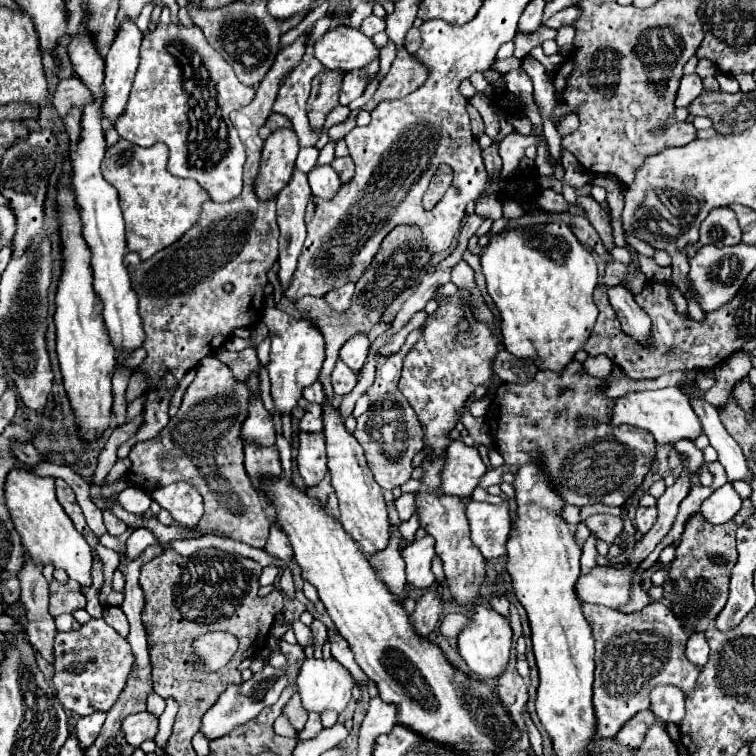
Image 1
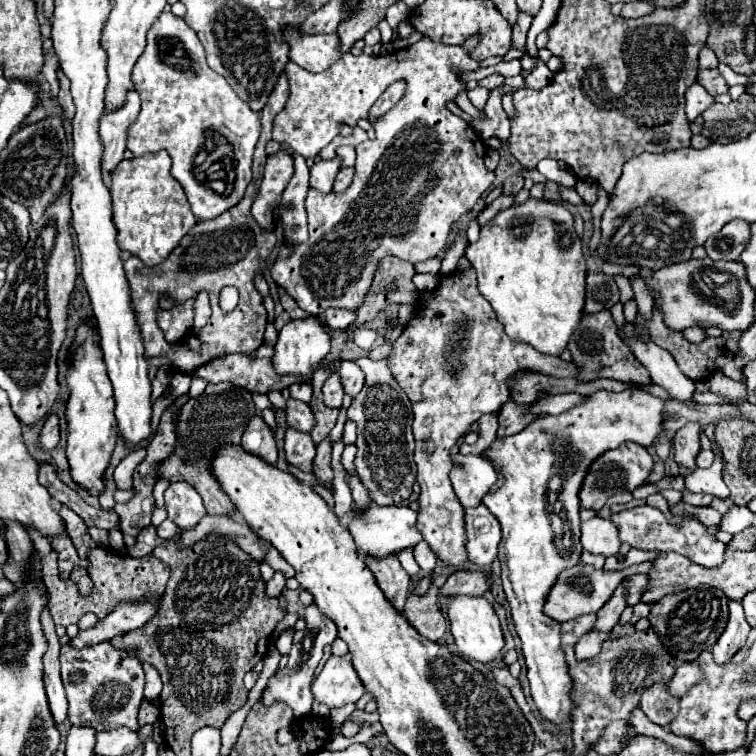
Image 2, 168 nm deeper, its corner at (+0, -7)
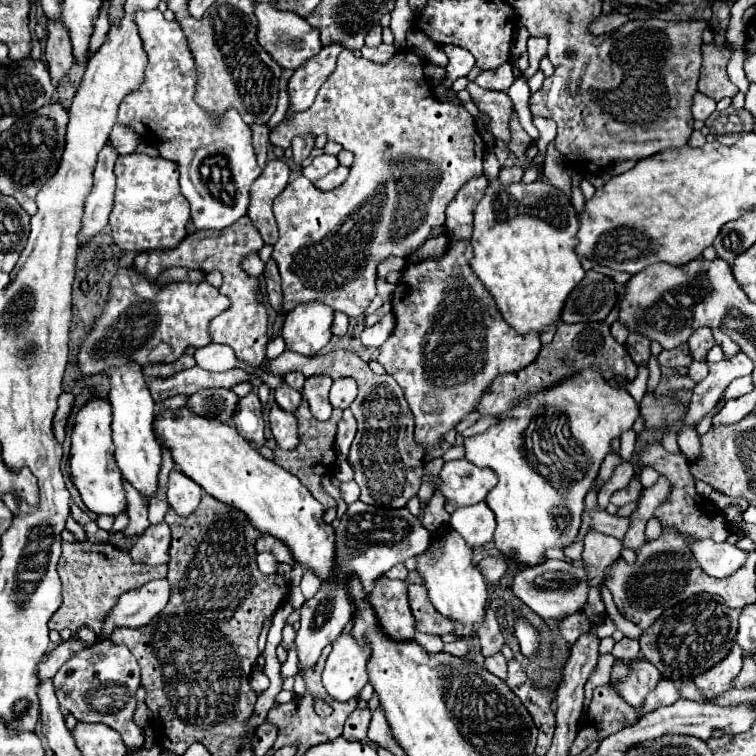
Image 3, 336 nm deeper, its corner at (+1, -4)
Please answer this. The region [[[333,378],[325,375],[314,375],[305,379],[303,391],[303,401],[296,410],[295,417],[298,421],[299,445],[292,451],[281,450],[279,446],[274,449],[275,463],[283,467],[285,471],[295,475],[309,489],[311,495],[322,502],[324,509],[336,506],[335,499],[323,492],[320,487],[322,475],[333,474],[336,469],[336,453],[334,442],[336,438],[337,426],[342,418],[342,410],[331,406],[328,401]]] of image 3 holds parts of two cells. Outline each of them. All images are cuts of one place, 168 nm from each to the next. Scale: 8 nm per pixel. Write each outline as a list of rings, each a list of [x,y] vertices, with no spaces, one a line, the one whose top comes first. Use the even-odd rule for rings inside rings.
[[[314,375],[305,379],[301,395],[308,401],[308,408],[316,420],[326,421],[331,417],[334,407],[328,401],[333,378],[325,375]]]
[[[303,400],[294,414],[296,421],[298,421],[299,445],[292,451],[281,450],[277,446],[274,449],[275,463],[283,467],[288,473],[295,475],[301,484],[309,489],[311,495],[322,502],[324,509],[329,510],[330,507],[336,506],[336,502],[333,497],[323,492],[322,487],[320,487],[320,480],[322,475],[333,474],[336,469],[335,465],[338,460],[336,459],[334,442],[337,426],[342,418],[342,410],[334,408],[331,417],[328,417],[326,421],[319,421],[312,416],[311,410],[308,408],[308,401]]]

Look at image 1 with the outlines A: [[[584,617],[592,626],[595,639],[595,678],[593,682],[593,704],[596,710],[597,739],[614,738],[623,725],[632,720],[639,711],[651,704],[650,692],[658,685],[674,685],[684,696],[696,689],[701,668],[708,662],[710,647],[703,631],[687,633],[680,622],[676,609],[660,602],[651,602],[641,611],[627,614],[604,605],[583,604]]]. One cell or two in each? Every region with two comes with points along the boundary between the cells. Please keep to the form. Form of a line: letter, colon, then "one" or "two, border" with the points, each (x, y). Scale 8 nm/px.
A: two, border (689, 635), (685, 644), (685, 653), (687, 658), (700, 668)

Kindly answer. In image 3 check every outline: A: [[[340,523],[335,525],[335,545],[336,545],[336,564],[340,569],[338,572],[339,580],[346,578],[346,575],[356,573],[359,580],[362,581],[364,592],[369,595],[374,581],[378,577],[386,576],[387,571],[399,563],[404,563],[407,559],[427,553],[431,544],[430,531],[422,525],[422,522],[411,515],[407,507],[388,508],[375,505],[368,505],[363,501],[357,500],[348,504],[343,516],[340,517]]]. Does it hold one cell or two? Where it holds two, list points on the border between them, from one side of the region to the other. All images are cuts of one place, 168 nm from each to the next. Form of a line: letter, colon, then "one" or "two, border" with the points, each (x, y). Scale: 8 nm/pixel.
A: one

